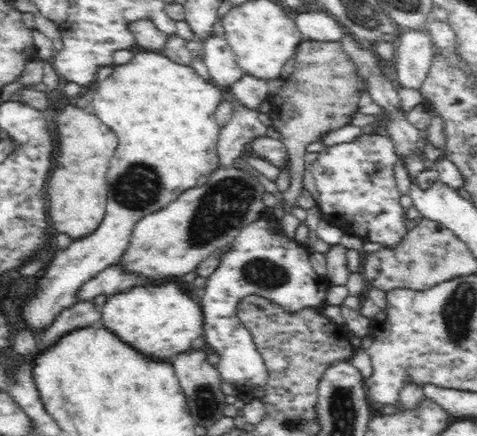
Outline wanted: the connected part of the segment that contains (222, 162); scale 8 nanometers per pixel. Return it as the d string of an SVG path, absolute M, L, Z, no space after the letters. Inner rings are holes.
M230 96L231 117L221 127L218 140L219 166L234 168L232 162L240 156L244 146L254 137L265 135L264 124L258 119L259 112L251 110L234 96Z

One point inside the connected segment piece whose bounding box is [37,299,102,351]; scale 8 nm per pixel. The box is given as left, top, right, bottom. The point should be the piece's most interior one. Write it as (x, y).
(83, 313)

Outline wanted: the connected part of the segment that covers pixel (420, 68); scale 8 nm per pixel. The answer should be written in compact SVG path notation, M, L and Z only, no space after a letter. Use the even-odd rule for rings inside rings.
M404 30L394 46L398 84L410 88L422 86L434 54L429 30Z

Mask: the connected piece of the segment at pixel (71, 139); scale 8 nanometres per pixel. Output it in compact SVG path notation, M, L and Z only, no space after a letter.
M66 104L58 110L55 126L56 165L48 176L50 218L56 232L66 232L74 240L92 234L101 224L106 206L106 172L118 140L89 109Z

